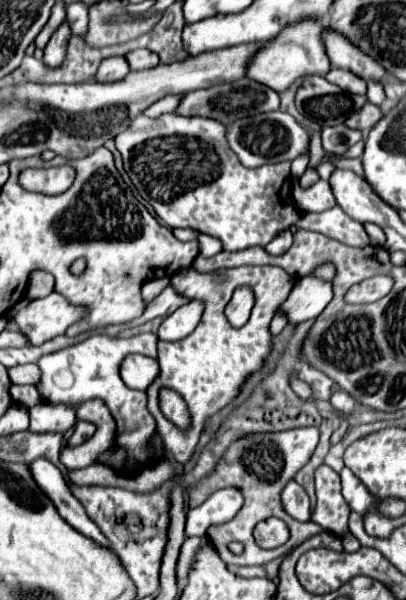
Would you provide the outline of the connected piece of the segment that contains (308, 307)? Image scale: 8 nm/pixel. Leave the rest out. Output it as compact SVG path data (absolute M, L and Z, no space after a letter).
M305 276L295 282L291 296L281 304L281 310L289 316L291 324L297 324L317 318L331 300L333 300L331 282Z

